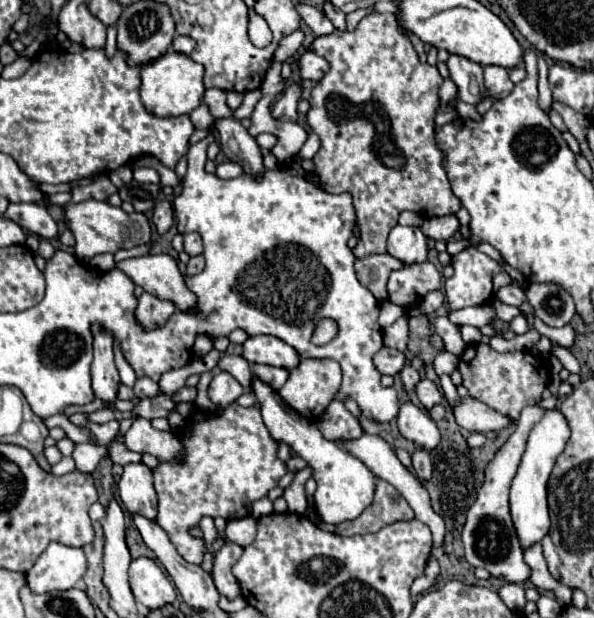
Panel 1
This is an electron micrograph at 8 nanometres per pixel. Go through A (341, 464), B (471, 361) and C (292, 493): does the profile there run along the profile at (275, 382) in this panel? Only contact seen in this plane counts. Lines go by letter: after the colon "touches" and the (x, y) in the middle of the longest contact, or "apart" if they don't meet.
A: touches (265, 383)
B: apart
C: apart

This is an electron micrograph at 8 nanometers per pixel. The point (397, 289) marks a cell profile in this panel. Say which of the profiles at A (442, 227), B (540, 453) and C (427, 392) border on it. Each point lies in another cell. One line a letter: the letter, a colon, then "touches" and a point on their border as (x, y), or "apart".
A: apart
B: apart
C: apart

